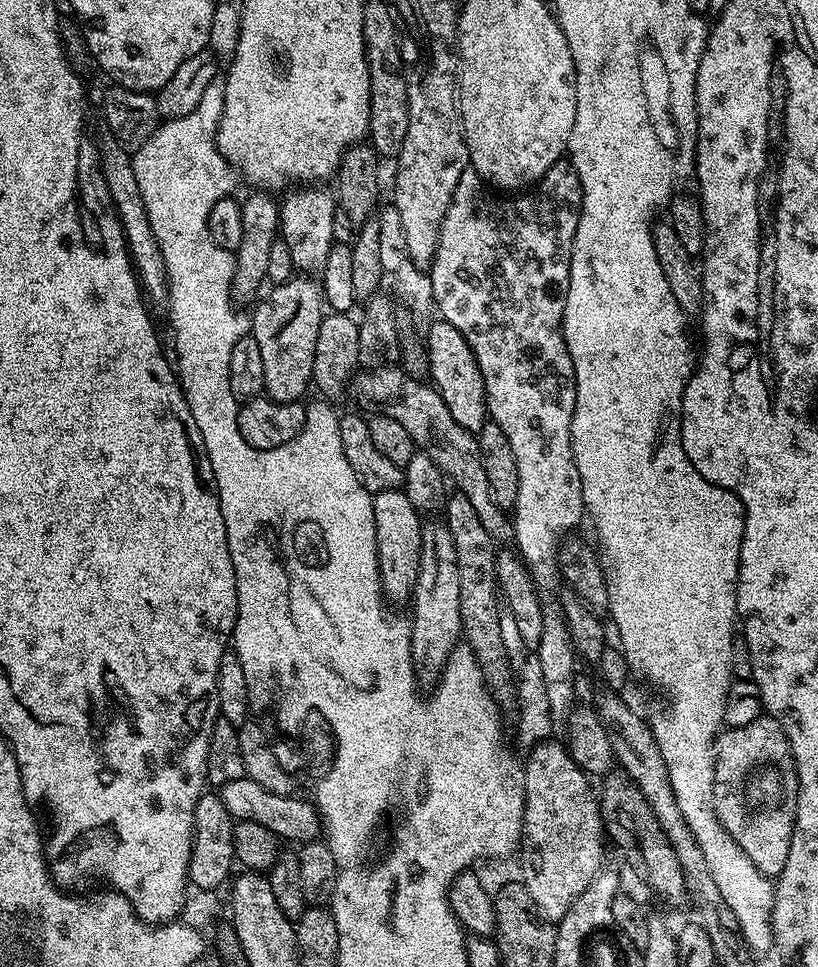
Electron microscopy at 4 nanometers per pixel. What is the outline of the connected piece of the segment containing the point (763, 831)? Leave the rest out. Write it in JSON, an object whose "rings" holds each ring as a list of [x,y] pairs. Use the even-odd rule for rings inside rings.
{"rings":[[[762,714],[746,726],[725,727],[717,735],[714,747],[716,817],[763,876],[779,877],[790,854],[800,789],[792,748],[782,726],[771,716]]]}

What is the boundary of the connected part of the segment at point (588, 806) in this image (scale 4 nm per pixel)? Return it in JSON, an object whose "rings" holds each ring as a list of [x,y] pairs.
{"rings":[[[543,742],[527,753],[524,769],[524,831],[522,845],[528,865],[524,868],[522,883],[534,898],[540,915],[549,922],[559,922],[568,907],[590,886],[590,882],[605,867],[604,844],[606,833],[600,819],[597,797],[588,789],[589,777],[572,761],[572,755],[563,743]]]}

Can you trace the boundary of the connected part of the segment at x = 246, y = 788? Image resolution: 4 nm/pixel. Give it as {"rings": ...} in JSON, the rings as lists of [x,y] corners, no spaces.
{"rings":[[[249,776],[238,778],[238,782],[226,782],[219,789],[218,795],[230,810],[233,821],[245,820],[258,822],[258,826],[266,826],[281,841],[293,840],[296,846],[311,844],[322,832],[322,817],[313,801],[299,800],[296,794],[283,796],[266,790],[266,786],[258,786]]]}

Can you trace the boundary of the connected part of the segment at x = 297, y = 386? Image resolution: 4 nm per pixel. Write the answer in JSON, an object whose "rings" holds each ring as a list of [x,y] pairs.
{"rings":[[[293,278],[285,284],[277,284],[272,293],[253,310],[250,315],[250,334],[258,342],[262,353],[262,374],[264,392],[268,399],[283,404],[295,404],[303,401],[304,391],[312,384],[314,370],[314,346],[318,343],[318,326],[326,315],[326,305],[322,299],[322,288],[312,278]]]}

